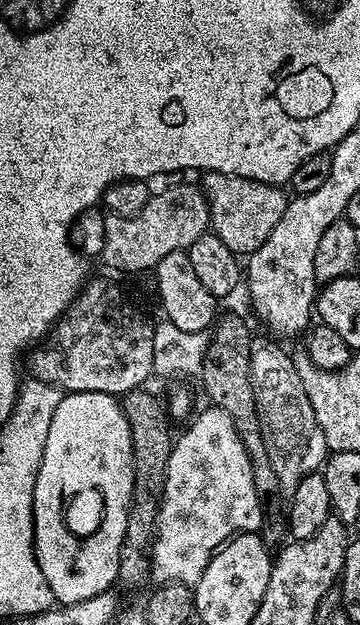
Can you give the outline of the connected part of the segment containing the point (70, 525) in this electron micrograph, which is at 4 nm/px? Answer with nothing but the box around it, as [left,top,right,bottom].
[34,391,134,604]

